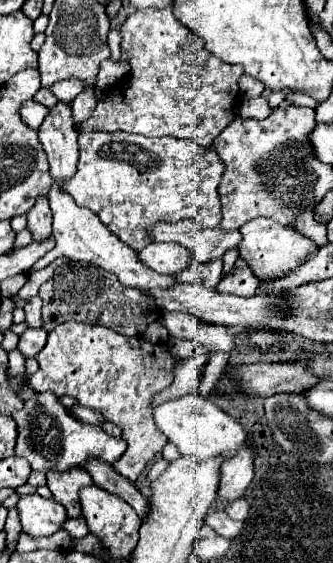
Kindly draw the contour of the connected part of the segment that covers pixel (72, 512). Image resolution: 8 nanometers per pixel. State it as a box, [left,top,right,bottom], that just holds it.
[48,469,94,519]

